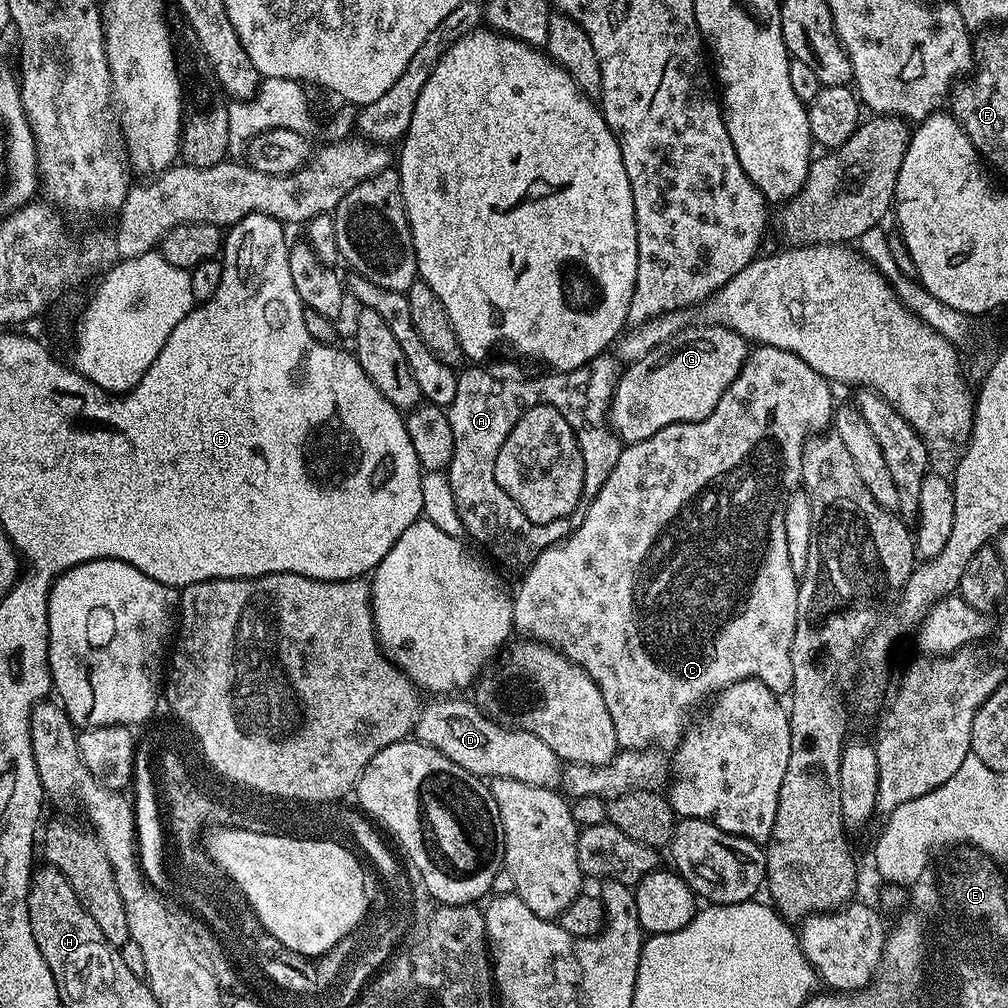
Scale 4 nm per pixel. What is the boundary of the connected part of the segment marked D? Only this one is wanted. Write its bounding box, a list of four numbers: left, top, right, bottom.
[415,698,562,788]

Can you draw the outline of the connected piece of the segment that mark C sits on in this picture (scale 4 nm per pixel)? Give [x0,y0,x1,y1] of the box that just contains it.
[512,347,834,750]

